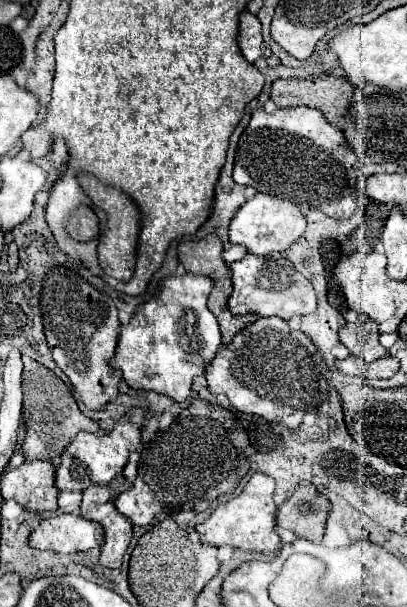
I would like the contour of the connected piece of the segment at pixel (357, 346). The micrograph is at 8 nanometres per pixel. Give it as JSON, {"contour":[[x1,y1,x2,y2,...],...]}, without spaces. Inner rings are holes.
{"contour":[[370,318,358,324,346,324,340,330,340,342,364,362,374,362,384,356,384,350,378,342,378,326]]}

